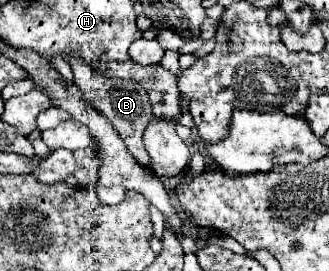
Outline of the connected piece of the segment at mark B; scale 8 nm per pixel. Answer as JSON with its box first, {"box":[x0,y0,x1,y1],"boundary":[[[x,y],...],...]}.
{"box":[63,56,151,166],"boundary":[[[63,56],[63,60],[67,60],[67,64],[71,66],[73,76],[75,76],[73,80],[81,88],[81,92],[87,96],[87,102],[91,102],[107,120],[111,120],[113,128],[119,132],[119,136],[123,138],[125,146],[135,156],[135,160],[141,166],[149,166],[149,156],[147,156],[147,150],[143,148],[143,140],[141,140],[143,132],[151,120],[151,102],[149,102],[145,88],[135,80],[123,80],[123,78],[111,80],[107,76],[101,76],[93,68],[87,68],[87,64],[83,64],[83,60],[79,60],[75,56]]]}

